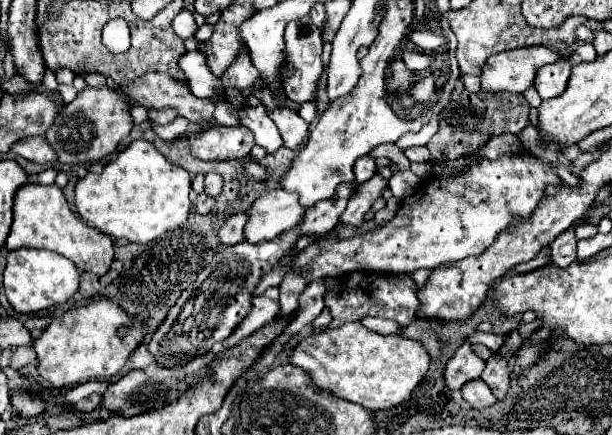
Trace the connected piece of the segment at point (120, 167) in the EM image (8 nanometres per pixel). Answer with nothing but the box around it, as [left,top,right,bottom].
[75,140,191,244]

